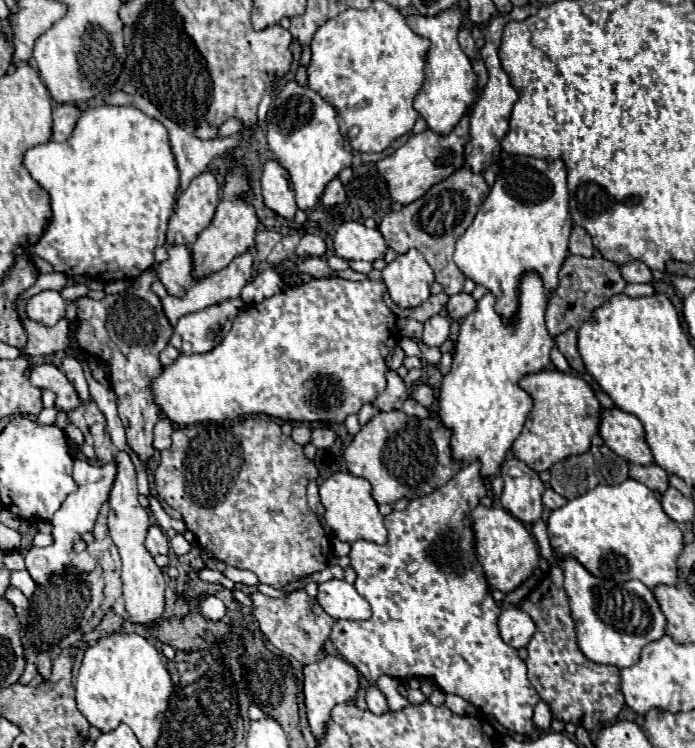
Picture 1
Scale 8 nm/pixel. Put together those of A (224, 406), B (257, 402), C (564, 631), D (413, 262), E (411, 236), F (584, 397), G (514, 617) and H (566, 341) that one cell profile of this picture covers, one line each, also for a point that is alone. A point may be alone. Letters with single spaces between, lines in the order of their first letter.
A B
C
D
E
F
G
H

